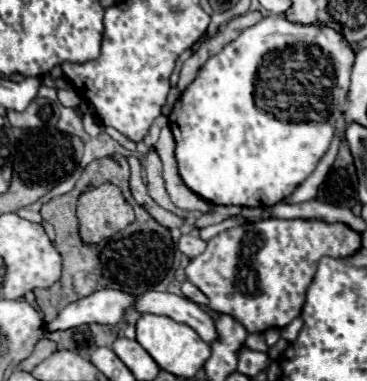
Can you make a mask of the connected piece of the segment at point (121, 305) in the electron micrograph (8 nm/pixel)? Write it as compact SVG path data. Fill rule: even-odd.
M102 289L96 291L84 299L78 299L76 303L66 305L58 317L50 323L46 323L46 331L66 331L80 325L90 323L104 323L104 325L116 325L122 315L132 307L134 297L122 291L114 289Z

